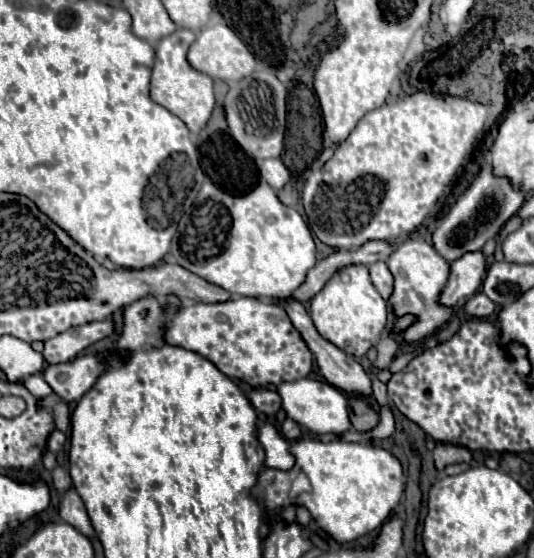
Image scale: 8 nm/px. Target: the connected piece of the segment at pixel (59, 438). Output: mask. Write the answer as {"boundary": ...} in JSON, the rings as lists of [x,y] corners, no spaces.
{"boundary":[[[57,428],[49,434],[49,442],[47,442],[47,448],[51,450],[51,452],[59,452],[61,448],[63,448],[63,444],[65,444],[65,434],[63,432],[59,432]]]}

